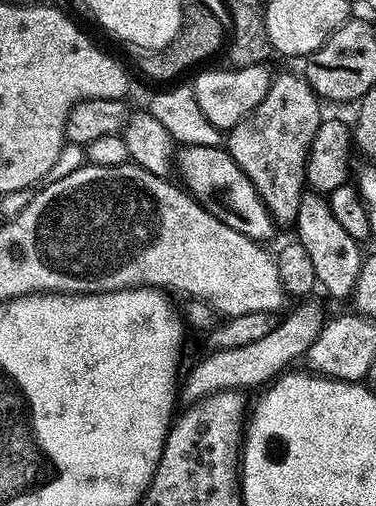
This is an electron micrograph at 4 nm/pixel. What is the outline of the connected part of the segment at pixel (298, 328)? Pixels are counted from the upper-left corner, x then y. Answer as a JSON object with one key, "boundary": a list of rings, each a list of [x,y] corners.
{"boundary":[[[305,299],[300,302],[301,307],[289,314],[283,321],[278,320],[263,339],[244,347],[231,349],[216,349],[209,354],[190,371],[184,374],[183,384],[179,389],[179,397],[182,402],[196,403],[212,393],[222,393],[225,389],[246,391],[252,385],[270,382],[279,374],[290,368],[292,361],[297,361],[308,354],[311,343],[319,335],[319,331],[325,326],[327,313],[324,313],[313,299]]]}

